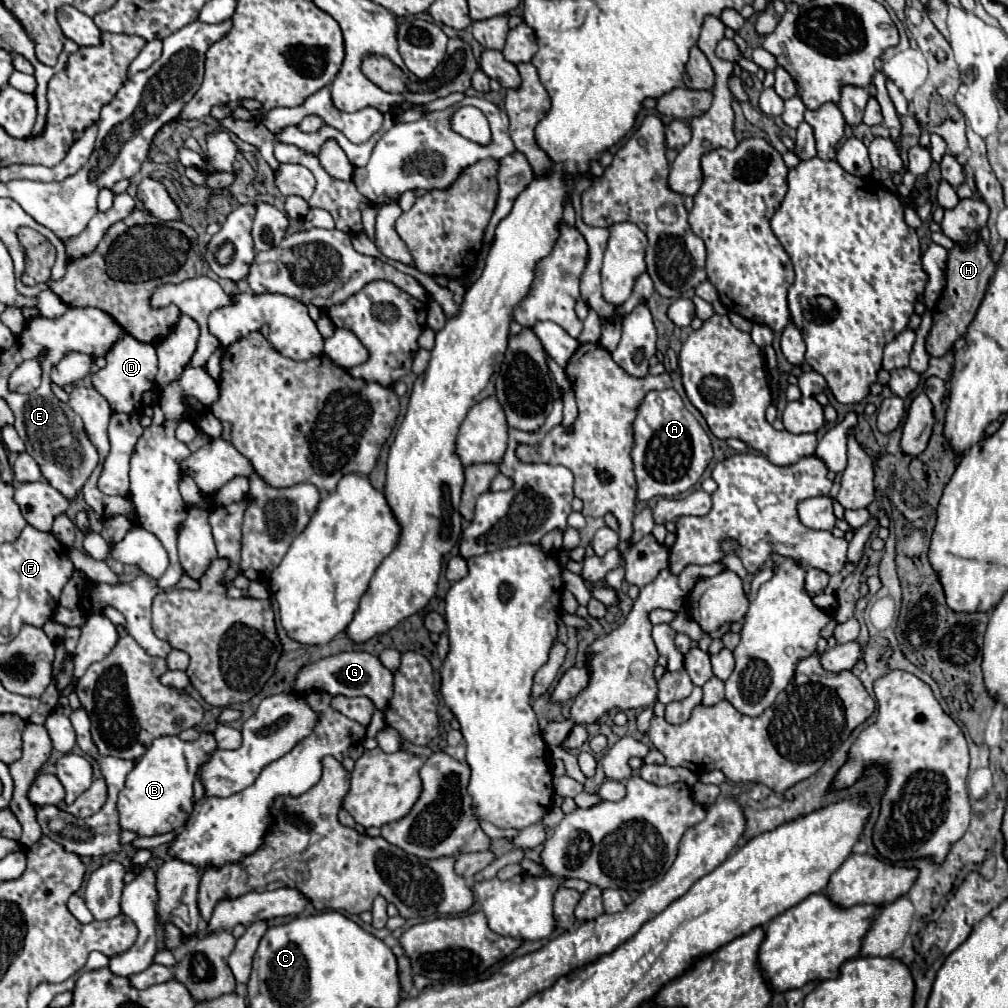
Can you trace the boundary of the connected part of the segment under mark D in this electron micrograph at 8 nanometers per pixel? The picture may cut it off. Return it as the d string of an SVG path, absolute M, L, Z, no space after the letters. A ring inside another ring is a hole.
M125 336L117 346L105 356L107 366L93 372L93 388L109 402L113 412L139 412L143 408L143 394L153 388L153 378L157 374L157 354L155 346L137 342L133 336Z

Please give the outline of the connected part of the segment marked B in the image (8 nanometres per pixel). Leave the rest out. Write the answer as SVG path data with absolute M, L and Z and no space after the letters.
M201 732L195 742L183 742L179 736L157 738L145 756L137 760L119 794L117 810L121 828L139 836L155 836L183 828L193 812L193 782L201 778L201 766L209 762L215 750L217 740L207 732Z

